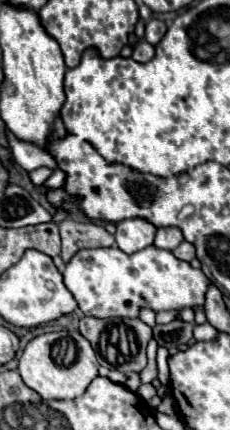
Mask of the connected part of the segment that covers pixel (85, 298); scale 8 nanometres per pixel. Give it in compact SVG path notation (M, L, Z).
M147 246L135 254L125 254L119 248L79 250L63 272L65 286L75 296L81 312L95 318L137 318L139 308L181 310L197 308L205 302L205 290L211 284L201 270L177 260L169 250Z

